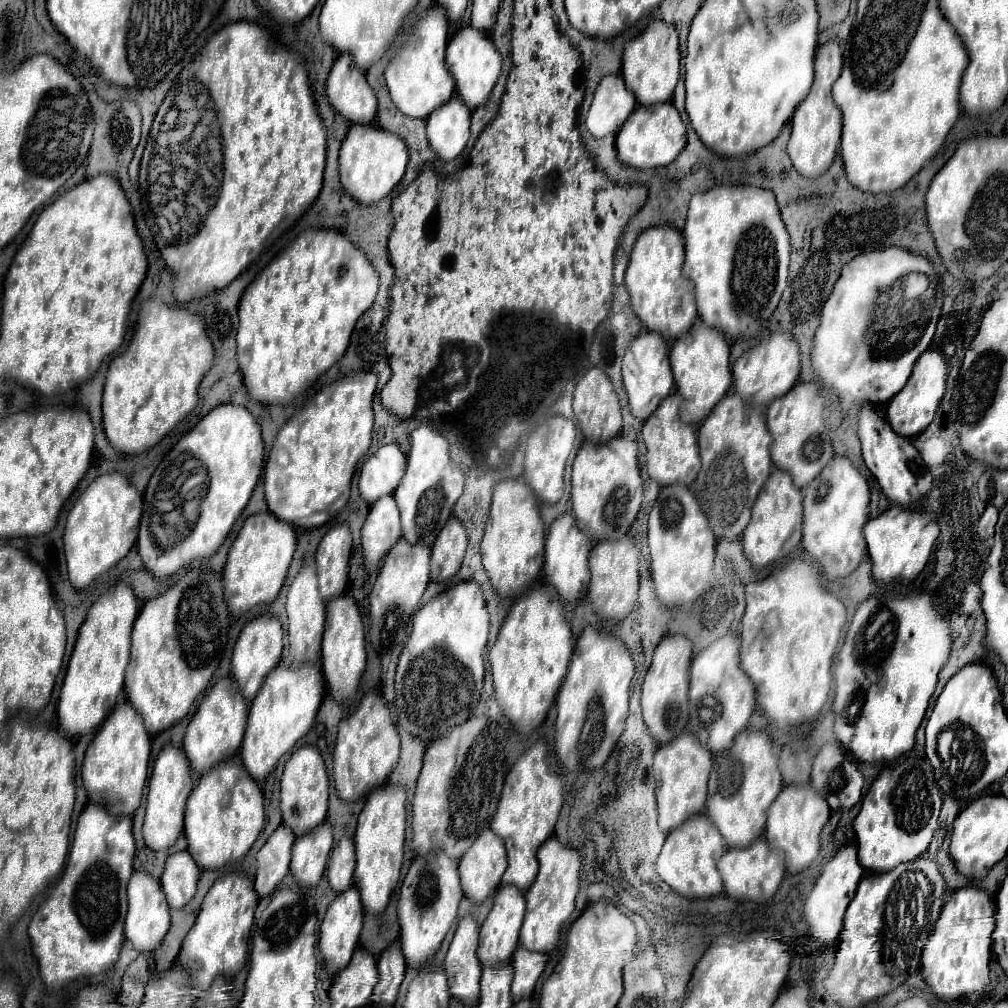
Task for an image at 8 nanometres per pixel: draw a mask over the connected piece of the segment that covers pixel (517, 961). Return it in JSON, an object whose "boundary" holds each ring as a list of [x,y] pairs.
{"boundary":[[[519,946],[513,954],[513,986],[511,986],[511,996],[515,1002],[519,1000],[529,1000],[533,994],[533,988],[541,976],[541,972],[545,970],[545,962],[547,956],[539,954],[539,952],[531,952],[523,946]]]}

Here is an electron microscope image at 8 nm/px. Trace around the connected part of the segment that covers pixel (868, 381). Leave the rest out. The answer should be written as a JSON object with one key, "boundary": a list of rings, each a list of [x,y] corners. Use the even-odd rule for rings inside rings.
{"boundary":[[[897,246],[865,252],[841,270],[823,306],[821,324],[813,338],[811,364],[823,388],[837,392],[845,412],[855,406],[889,402],[907,384],[915,360],[933,340],[943,294],[937,286],[935,298],[907,300],[897,280],[911,272],[935,276],[931,262],[921,254]]]}

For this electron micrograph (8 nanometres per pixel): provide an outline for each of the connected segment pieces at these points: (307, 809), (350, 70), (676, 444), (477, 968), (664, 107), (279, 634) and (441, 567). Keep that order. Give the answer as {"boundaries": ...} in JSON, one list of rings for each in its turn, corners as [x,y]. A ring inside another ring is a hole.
{"boundaries":[[[[303,746],[291,754],[285,764],[285,772],[281,776],[281,814],[283,824],[293,830],[295,836],[303,836],[311,832],[325,820],[329,800],[329,778],[325,770],[325,762],[315,746]]],[[[341,54],[327,78],[327,98],[333,110],[351,124],[371,124],[377,116],[377,96],[349,54]]],[[[679,394],[665,398],[655,410],[655,414],[643,426],[643,442],[647,446],[647,472],[661,486],[685,484],[689,486],[701,468],[699,446],[697,446],[697,426],[685,424],[679,416]]],[[[471,916],[459,920],[457,932],[451,940],[445,972],[449,980],[449,990],[465,1006],[479,1004],[479,980],[481,980],[481,962],[477,958],[479,926]]],[[[665,102],[655,108],[639,106],[635,114],[627,118],[627,122],[623,124],[623,130],[619,130],[615,140],[615,148],[621,164],[639,168],[639,170],[671,164],[679,156],[679,152],[685,148],[685,144],[687,144],[687,130],[677,108],[671,102]]],[[[271,614],[257,616],[241,630],[233,656],[231,656],[231,666],[233,666],[233,680],[237,682],[241,694],[247,698],[247,702],[251,702],[255,698],[255,694],[259,692],[259,688],[265,682],[265,676],[279,664],[281,652],[283,652],[283,626],[275,616],[271,616]]],[[[451,516],[443,530],[439,532],[439,538],[433,544],[431,552],[431,580],[433,582],[445,582],[447,578],[455,576],[461,568],[463,554],[467,548],[467,534],[463,524]]]]}

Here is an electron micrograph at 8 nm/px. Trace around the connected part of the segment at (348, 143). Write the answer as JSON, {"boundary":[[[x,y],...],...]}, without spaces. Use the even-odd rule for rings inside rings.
{"boundary":[[[351,126],[343,140],[343,150],[339,152],[339,178],[353,200],[361,204],[375,204],[387,198],[399,184],[405,174],[407,160],[407,146],[399,136],[379,126]]]}

